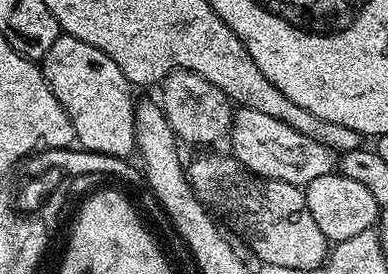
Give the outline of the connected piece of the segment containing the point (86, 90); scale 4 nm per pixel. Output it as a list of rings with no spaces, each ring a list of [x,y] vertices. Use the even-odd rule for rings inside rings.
[[[62,34],[55,38],[51,50],[40,60],[41,73],[47,86],[63,106],[67,118],[73,123],[76,143],[86,152],[98,152],[106,158],[129,158],[137,147],[135,134],[134,85],[129,79],[91,42],[79,42],[79,38]]]

